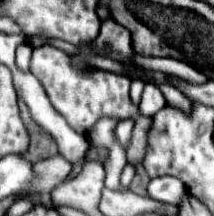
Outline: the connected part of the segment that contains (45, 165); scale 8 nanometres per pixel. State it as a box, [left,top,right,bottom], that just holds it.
[33,152,71,194]

